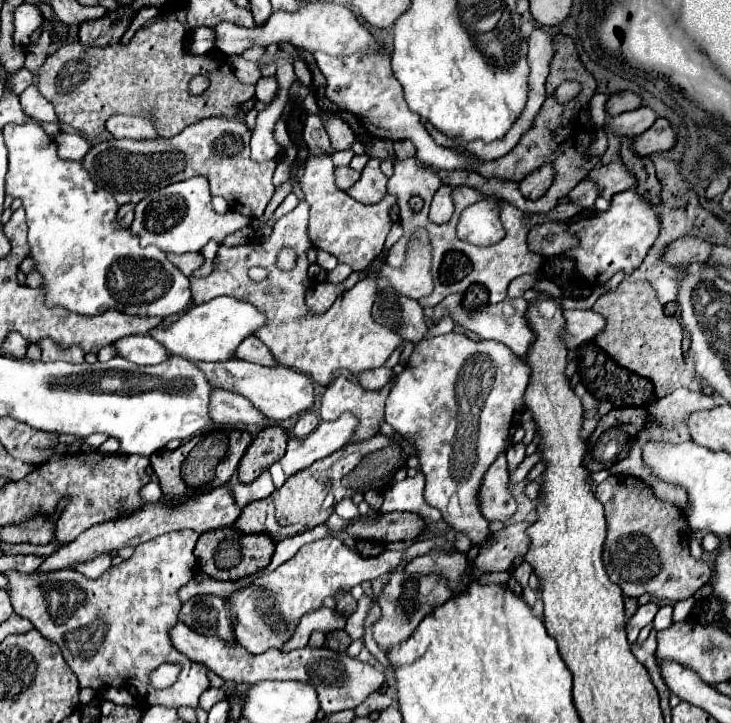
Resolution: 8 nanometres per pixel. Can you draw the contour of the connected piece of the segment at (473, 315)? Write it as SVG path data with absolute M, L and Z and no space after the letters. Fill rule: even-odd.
M518 297L518 299L504 299L502 303L498 305L484 305L476 311L468 311L466 307L458 305L450 311L446 311L446 315L450 315L456 323L460 323L462 327L474 331L480 339L494 339L494 341L500 341L504 345L508 345L518 357L526 359L528 355L528 349L532 347L534 343L534 331L530 331L530 325L528 325L528 319L526 319L526 311L528 311L528 301Z

